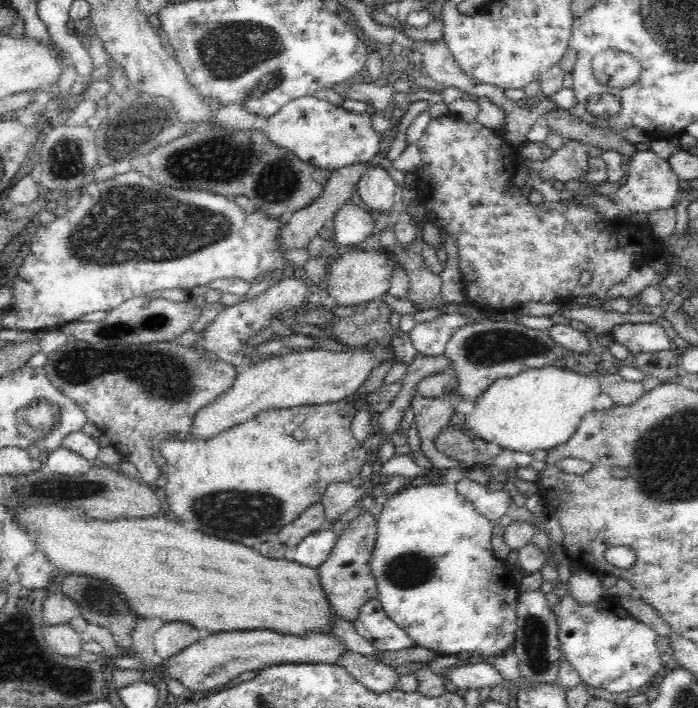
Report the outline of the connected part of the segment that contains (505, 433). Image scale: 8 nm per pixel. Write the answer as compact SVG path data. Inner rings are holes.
M552 366L532 368L517 376L496 380L476 400L476 404L467 410L465 426L473 430L478 441L484 444L496 443L502 449L528 454L534 450L548 451L560 444L566 444L578 430L582 418L595 411L595 398L602 392L600 383L600 378L581 375L573 371L568 372L568 370L558 370Z

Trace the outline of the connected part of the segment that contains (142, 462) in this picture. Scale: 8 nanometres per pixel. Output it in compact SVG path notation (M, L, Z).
M75 340L48 353L47 362L42 368L51 384L80 406L87 420L97 425L110 439L111 445L118 450L123 461L132 462L136 466L137 479L145 484L157 481L163 473L157 455L161 437L168 433L188 433L197 413L223 396L232 387L238 374L232 363L218 357L200 357L194 347L180 345L177 341L101 347Z

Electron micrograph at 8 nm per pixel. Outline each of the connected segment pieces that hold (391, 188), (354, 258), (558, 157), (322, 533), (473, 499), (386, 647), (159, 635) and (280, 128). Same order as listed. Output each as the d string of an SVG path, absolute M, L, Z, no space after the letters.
M370 166L362 174L356 189L358 198L367 210L378 210L384 214L392 208L398 187L386 169Z
M354 248L328 263L326 282L329 300L340 306L359 305L386 294L394 272L394 259L382 250Z
M566 139L559 152L553 152L539 168L539 175L545 183L554 179L565 183L570 180L583 180L588 174L588 146L569 143Z
M330 526L305 536L296 545L295 561L305 567L317 569L328 558L336 539L337 536L330 531Z
M467 478L457 482L456 488L488 521L498 523L499 519L507 514L510 499L507 490L492 491L486 488L486 485Z
M378 600L362 604L353 623L358 634L380 651L408 650L414 646L408 633L386 615Z
M168 622L162 628L158 628L154 634L153 643L156 655L163 660L168 660L188 648L189 644L196 642L198 630L192 628L190 624L182 622Z
M315 96L295 98L284 104L271 117L254 115L238 104L230 104L218 114L214 112L212 124L228 124L236 130L258 128L264 130L272 143L292 151L302 162L327 171L335 171L356 162L371 161L382 138L374 131L368 113L350 112L341 105L318 99Z

